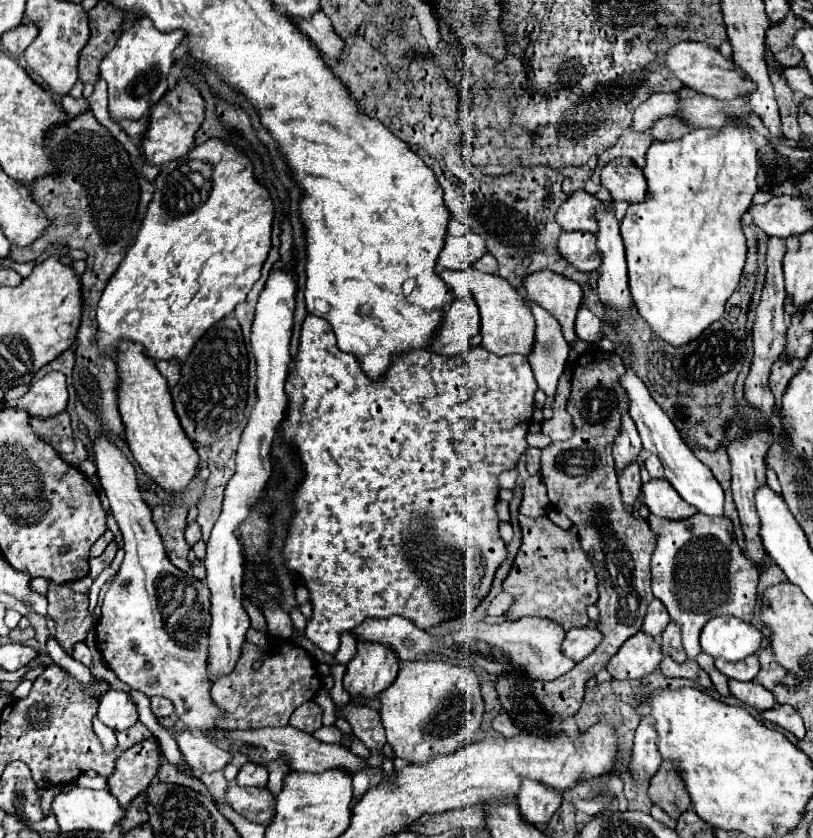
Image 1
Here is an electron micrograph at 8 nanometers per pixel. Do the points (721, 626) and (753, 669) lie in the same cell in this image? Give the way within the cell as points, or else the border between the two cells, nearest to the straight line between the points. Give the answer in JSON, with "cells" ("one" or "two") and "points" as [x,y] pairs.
{"cells":"two","points":[[714,658],[722,657],[722,660],[737,662],[745,660],[745,657],[748,657],[749,655],[755,654]]}

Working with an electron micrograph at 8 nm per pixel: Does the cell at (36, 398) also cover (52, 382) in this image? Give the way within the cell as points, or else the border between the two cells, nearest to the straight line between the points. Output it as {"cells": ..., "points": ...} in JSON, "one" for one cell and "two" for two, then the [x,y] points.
{"cells":"one","points":[[48,402]]}

